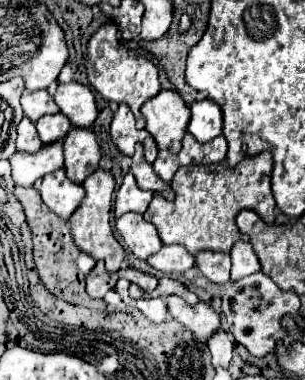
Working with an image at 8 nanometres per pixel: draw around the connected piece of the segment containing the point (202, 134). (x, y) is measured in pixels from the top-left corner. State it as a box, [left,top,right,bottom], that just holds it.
[187,99,223,143]

